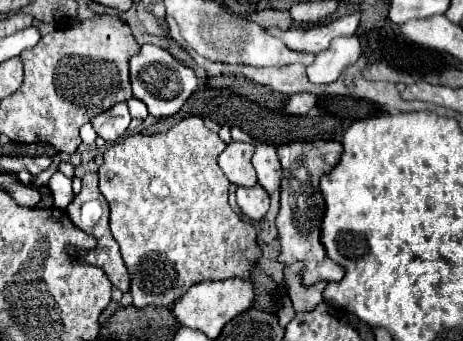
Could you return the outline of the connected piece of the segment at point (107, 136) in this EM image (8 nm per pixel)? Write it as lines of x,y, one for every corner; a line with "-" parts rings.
124,102
116,104
108,112
98,114
92,120
92,126
96,128
98,136
102,136
106,142
116,142
120,136
124,136
128,124
130,124
130,112

